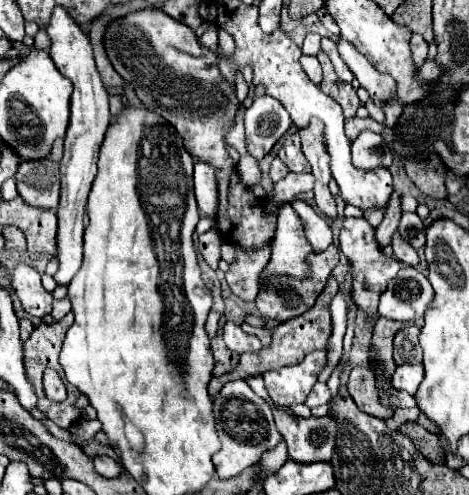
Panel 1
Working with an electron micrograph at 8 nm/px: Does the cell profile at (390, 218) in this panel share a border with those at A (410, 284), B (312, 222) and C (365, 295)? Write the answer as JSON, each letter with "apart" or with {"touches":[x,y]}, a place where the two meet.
{"A":"apart","B":"apart","C":{"touches":[376,239]}}

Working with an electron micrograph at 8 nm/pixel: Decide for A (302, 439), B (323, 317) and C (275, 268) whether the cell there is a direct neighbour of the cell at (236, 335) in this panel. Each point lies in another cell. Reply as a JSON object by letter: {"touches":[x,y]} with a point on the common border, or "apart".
{"A":"apart","B":{"touches":[251,352]},"C":"apart"}

